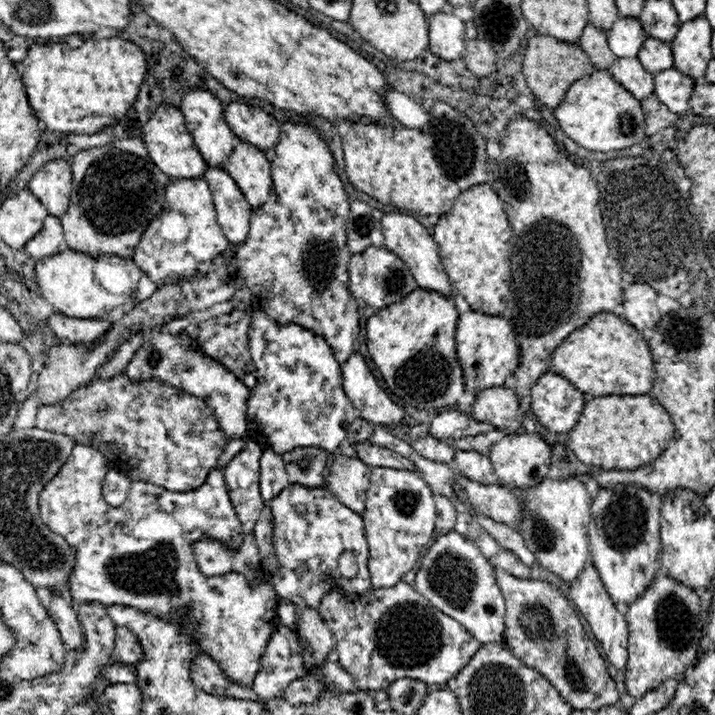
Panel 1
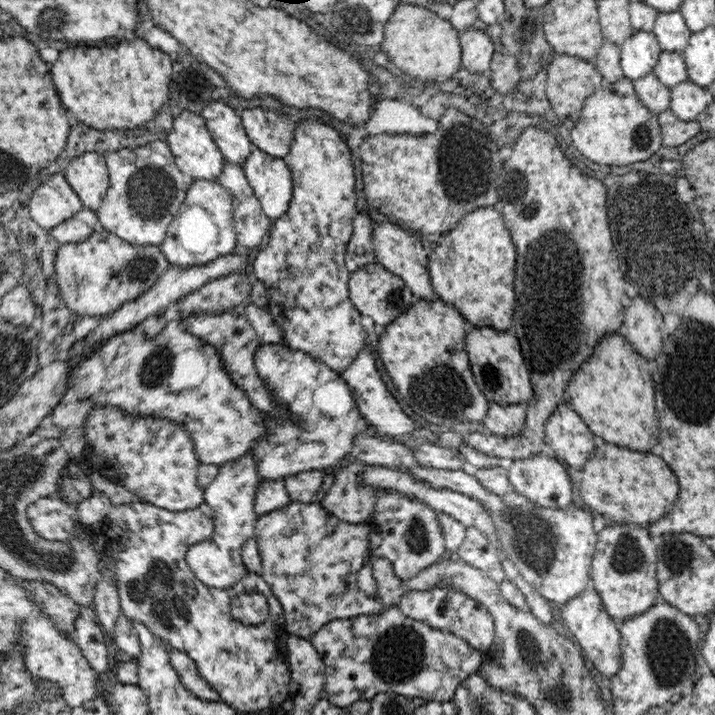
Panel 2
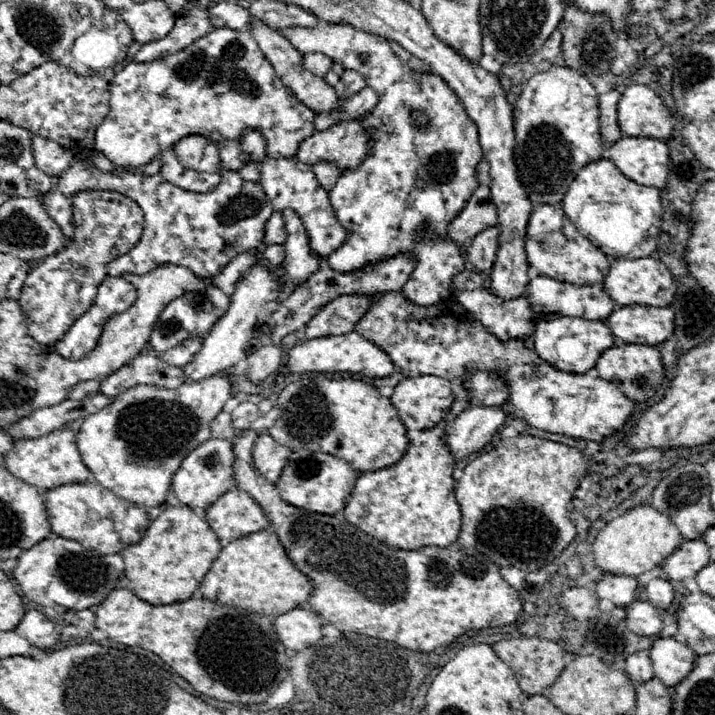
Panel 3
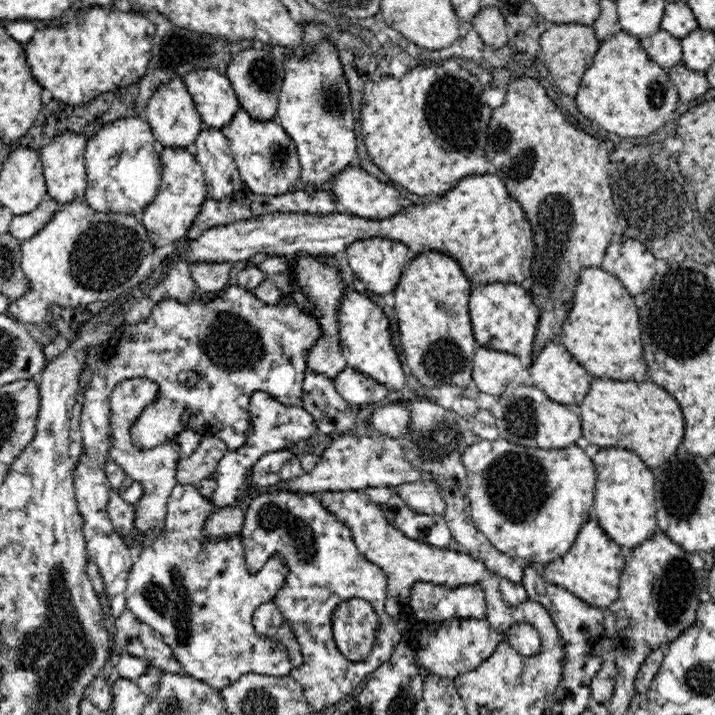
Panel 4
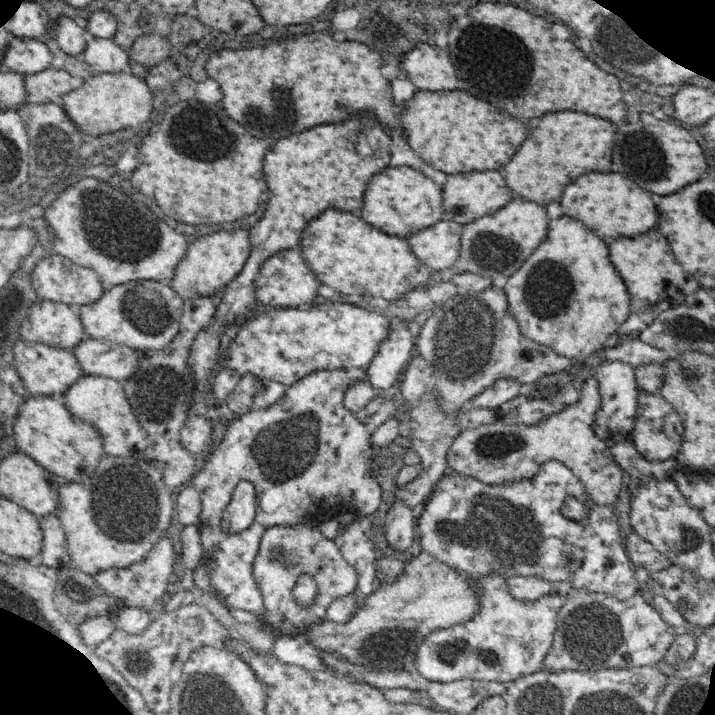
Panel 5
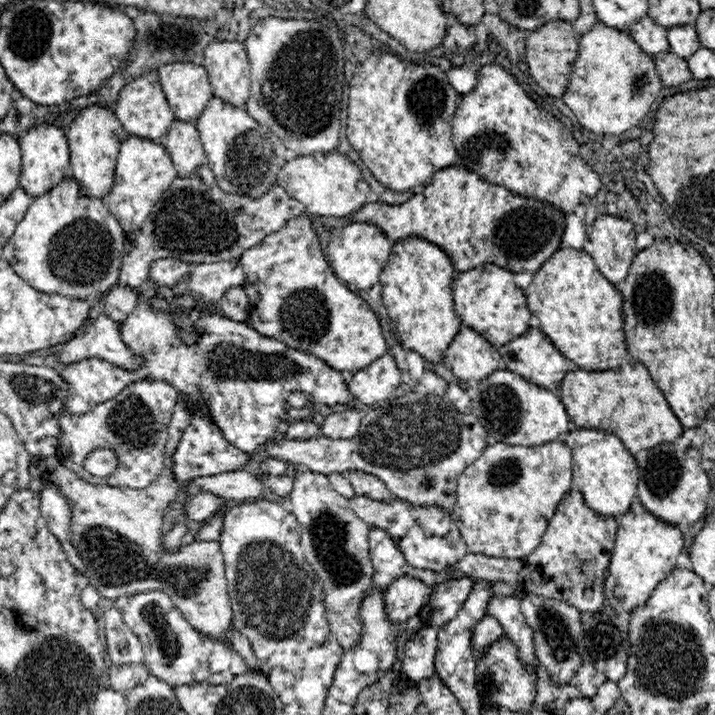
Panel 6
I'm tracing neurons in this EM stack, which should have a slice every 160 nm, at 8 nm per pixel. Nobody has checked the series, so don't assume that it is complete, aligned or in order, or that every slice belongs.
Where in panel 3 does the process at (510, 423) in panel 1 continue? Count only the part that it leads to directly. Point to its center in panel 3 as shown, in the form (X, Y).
(269, 456)

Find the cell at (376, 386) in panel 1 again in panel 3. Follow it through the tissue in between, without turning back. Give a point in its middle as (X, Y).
(350, 353)

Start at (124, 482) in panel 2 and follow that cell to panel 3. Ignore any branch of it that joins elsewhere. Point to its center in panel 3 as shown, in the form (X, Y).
(345, 145)

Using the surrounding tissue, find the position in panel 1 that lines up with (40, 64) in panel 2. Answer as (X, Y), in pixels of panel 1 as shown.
(9, 56)

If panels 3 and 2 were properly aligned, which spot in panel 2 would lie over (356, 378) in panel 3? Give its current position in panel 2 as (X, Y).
(388, 357)

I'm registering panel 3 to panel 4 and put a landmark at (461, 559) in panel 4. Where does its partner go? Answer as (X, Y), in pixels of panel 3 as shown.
(123, 350)

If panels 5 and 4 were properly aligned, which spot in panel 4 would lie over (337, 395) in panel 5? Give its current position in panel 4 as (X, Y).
(315, 362)

